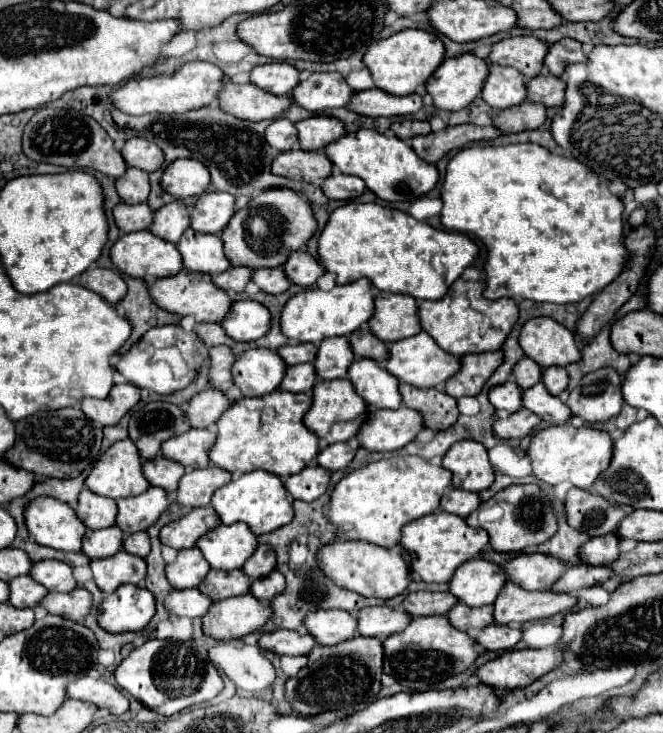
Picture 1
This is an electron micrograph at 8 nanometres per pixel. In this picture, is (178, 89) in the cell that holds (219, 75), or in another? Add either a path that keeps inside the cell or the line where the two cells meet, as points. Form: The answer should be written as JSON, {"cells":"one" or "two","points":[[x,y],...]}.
{"cells":"one","points":[[199,77]]}

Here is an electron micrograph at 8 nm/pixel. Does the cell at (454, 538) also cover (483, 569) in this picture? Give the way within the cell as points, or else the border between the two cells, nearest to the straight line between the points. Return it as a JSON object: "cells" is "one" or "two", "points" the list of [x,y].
{"cells":"two","points":[[450,583],[450,579],[453,577],[454,571],[457,570],[457,568],[461,566],[462,563],[468,562],[473,558],[481,556]]}

